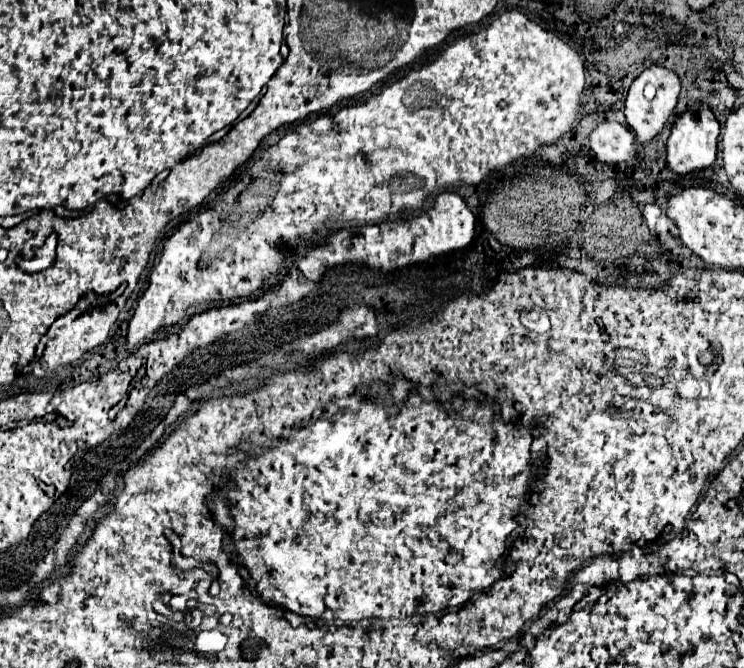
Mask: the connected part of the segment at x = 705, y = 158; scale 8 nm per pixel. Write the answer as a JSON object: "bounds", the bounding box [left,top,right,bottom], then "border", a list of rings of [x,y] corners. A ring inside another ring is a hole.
{"bounds":[668,108,718,176],"border":[[[700,108],[700,110],[688,110],[684,112],[674,128],[672,134],[668,138],[668,168],[678,174],[678,176],[688,176],[692,172],[710,168],[716,162],[716,142],[718,142],[718,120],[714,118],[714,114],[708,108]]]}

